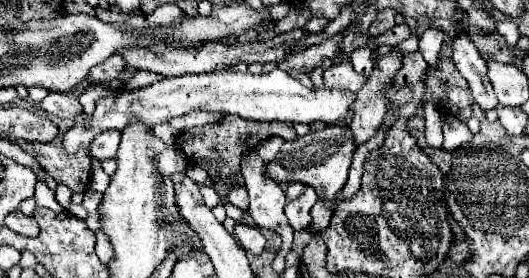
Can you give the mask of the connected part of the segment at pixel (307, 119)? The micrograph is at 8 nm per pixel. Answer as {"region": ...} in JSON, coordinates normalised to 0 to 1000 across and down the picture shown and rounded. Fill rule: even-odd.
{"region":[[[518,248],[510,263],[454,263],[454,255],[401,255],[386,270],[344,270],[302,284],[280,313],[257,327],[234,327],[223,349],[197,349],[181,363],[181,392],[174,406],[170,450],[178,450],[187,482],[204,464],[234,464],[253,435],[272,435],[280,457],[295,442],[314,442],[325,421],[348,414],[367,392],[386,399],[423,399],[457,414],[461,428],[491,428],[491,435],[544,435],[544,442],[590,442],[612,435],[620,450],[635,450],[647,435],[669,378],[673,335],[647,320],[590,320],[567,306],[541,255]]]}

